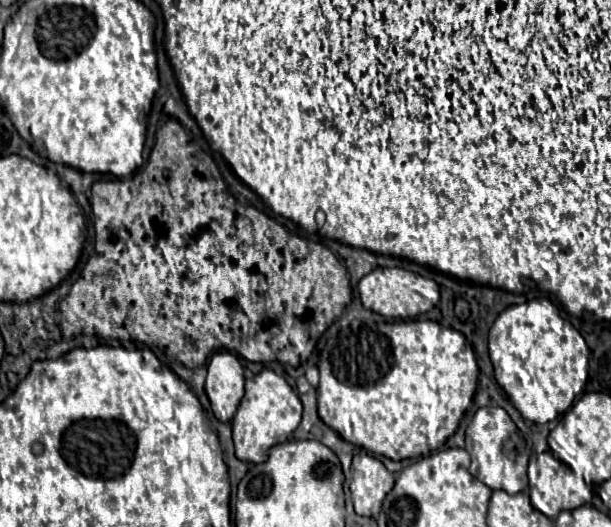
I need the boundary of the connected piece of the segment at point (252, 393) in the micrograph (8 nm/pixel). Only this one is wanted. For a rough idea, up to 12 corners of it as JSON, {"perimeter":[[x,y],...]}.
{"perimeter":[[263,369],[233,417],[235,455],[261,463],[291,439],[303,405]]}

